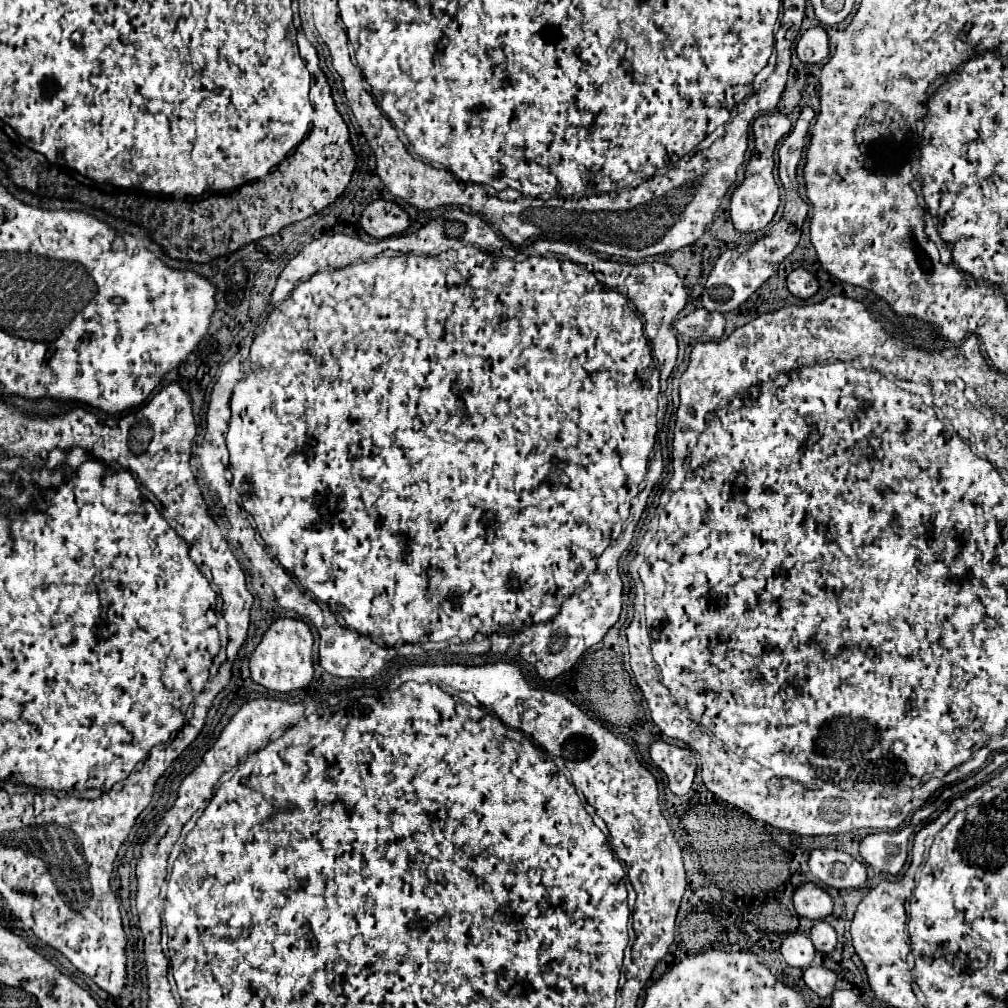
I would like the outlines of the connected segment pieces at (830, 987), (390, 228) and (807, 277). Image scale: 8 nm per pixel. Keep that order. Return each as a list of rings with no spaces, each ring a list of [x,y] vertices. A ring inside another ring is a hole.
[[[807,967],[803,973],[803,981],[811,991],[815,991],[819,997],[825,999],[833,995],[837,975],[825,967]]]
[[[377,199],[363,209],[359,225],[367,235],[383,239],[389,235],[403,233],[409,227],[409,215],[397,203]]]
[[[799,267],[787,275],[787,289],[791,291],[791,295],[795,295],[799,299],[809,299],[819,289],[819,281],[813,273]]]

